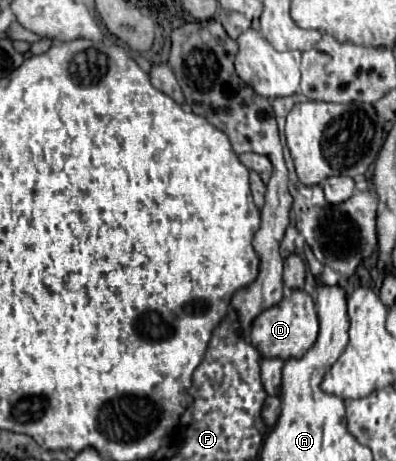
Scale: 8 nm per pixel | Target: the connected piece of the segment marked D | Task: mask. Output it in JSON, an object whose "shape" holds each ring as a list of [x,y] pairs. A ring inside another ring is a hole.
{"shape":[[[291,290],[279,304],[261,312],[251,326],[249,340],[263,358],[301,358],[317,340],[319,322],[313,298],[305,290]]]}

